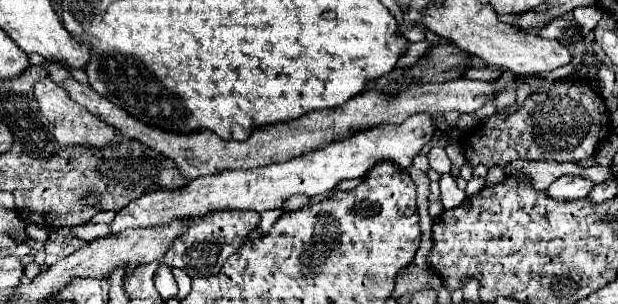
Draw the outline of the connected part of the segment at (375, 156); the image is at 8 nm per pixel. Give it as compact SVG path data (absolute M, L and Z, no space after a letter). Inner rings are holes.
M413 115L405 119L401 125L365 129L341 143L331 143L321 151L299 155L297 159L285 163L265 165L249 171L237 169L237 171L221 171L215 175L197 177L183 189L155 191L131 201L115 215L111 223L111 233L121 233L133 227L165 227L173 221L195 221L213 211L253 209L263 213L269 209L283 207L283 203L293 195L307 195L313 199L333 191L337 183L343 179L363 177L365 171L369 171L369 167L373 167L373 163L379 163L381 159L393 159L393 163L397 161L397 165L409 167L413 157L423 149L423 145L433 135L435 135L435 123L431 121L431 117Z

